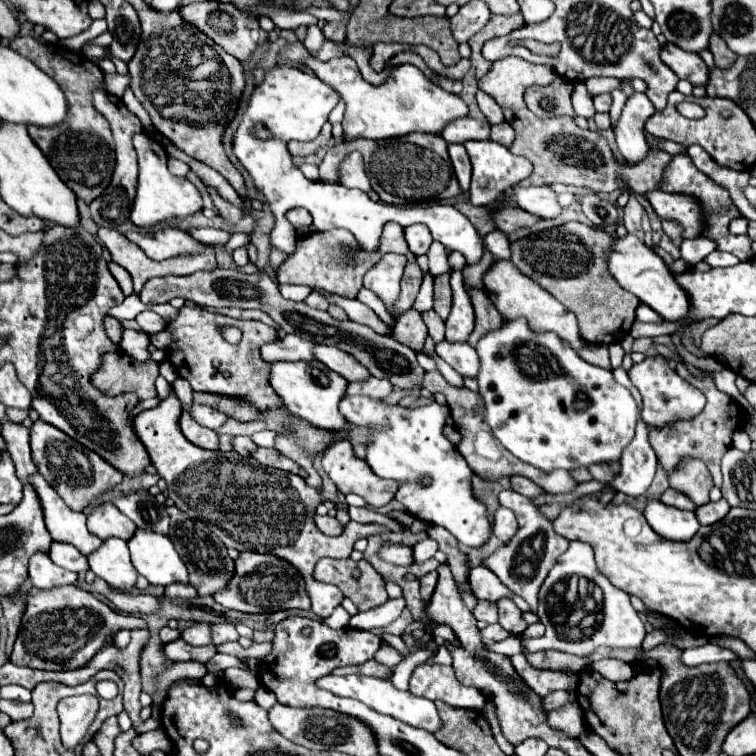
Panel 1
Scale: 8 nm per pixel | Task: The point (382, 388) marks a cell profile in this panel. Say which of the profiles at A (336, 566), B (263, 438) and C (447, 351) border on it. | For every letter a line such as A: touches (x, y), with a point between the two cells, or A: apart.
A: apart
B: apart
C: apart

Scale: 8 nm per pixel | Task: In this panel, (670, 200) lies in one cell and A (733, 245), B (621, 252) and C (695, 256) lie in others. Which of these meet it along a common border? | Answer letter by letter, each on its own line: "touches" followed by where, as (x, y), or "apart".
A: touches (697, 200)
B: apart
C: touches (693, 237)

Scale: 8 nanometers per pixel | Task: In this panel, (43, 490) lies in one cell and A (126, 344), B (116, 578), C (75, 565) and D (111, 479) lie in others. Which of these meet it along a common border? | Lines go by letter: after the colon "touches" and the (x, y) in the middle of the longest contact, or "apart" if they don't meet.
A: apart
B: touches (97, 549)
C: touches (72, 545)
D: touches (58, 494)

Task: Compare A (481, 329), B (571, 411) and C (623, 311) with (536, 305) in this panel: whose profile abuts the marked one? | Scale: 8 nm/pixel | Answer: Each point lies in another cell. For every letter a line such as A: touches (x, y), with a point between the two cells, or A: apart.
A: touches (493, 304)
B: touches (543, 331)
C: touches (552, 297)

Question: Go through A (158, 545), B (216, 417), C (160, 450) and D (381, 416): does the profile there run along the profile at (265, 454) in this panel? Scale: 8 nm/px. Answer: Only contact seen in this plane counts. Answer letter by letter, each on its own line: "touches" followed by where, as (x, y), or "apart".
A: apart
B: apart
C: touches (272, 468)
D: apart

